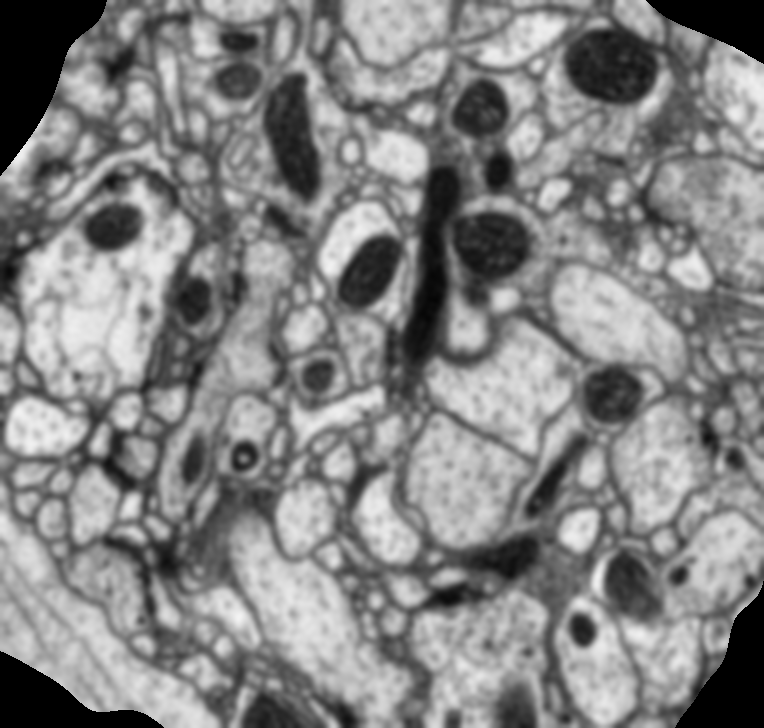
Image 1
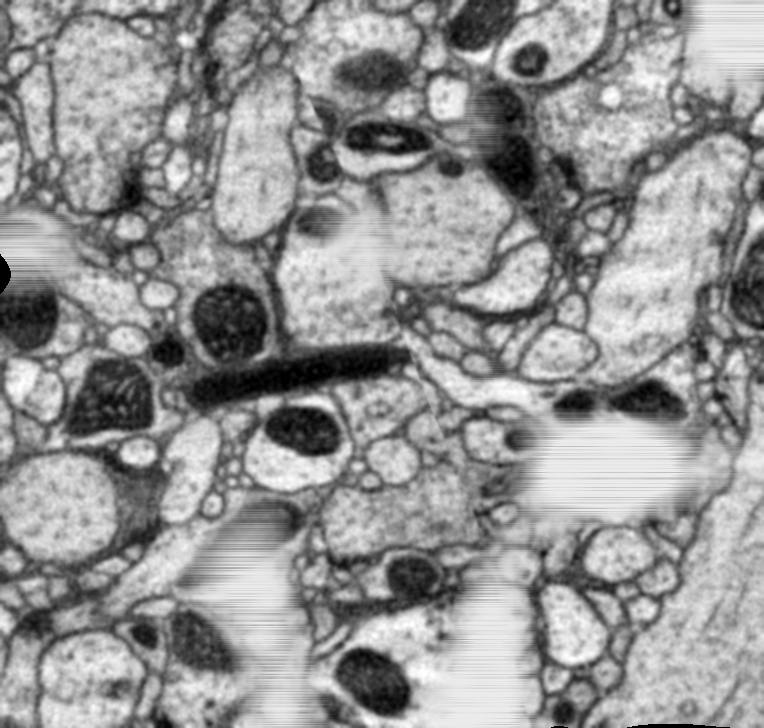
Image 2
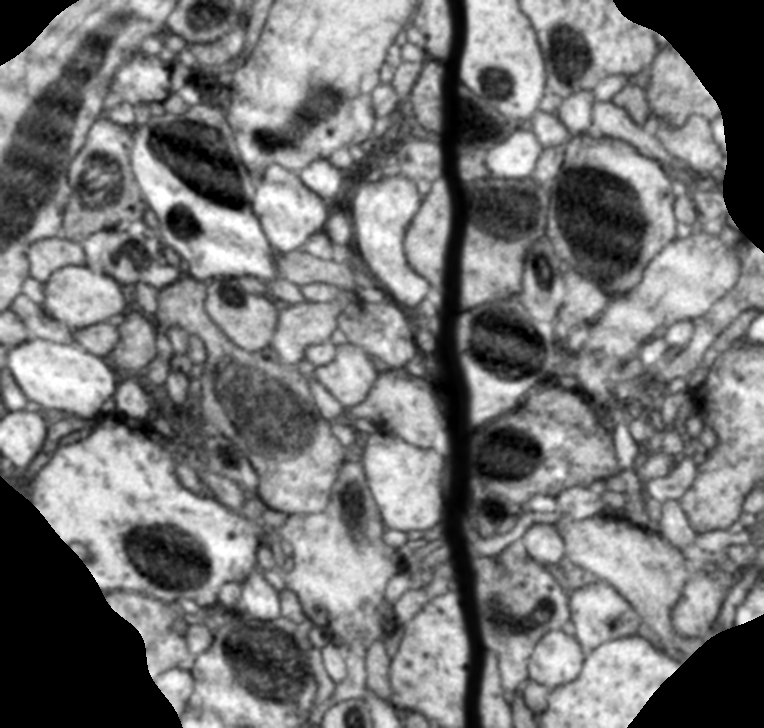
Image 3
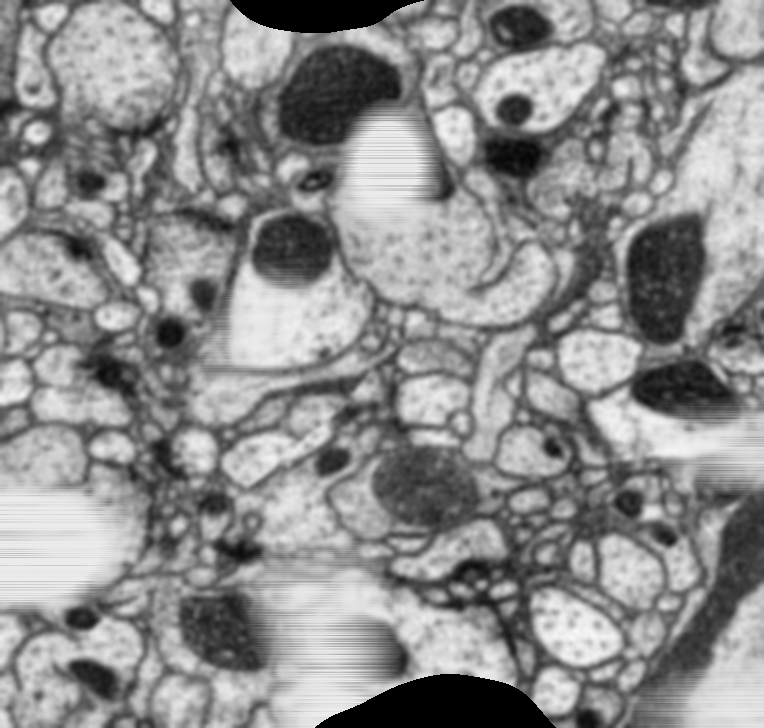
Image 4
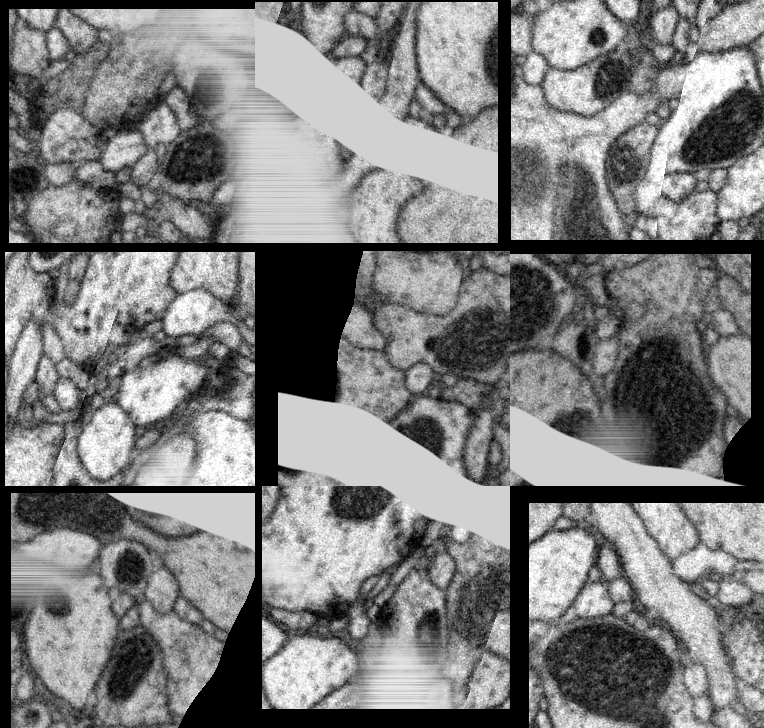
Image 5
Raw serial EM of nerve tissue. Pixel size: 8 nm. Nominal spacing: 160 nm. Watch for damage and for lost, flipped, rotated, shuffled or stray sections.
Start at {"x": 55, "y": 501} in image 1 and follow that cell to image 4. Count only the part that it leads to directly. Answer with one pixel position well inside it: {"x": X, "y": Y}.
{"x": 674, "y": 547}

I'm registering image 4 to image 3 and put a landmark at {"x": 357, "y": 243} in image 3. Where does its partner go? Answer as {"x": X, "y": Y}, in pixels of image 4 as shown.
{"x": 524, "y": 321}

